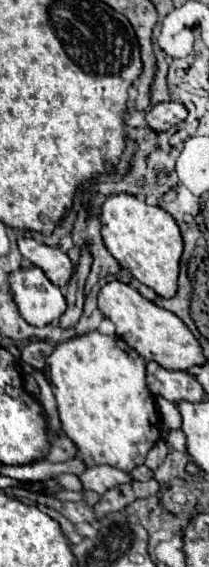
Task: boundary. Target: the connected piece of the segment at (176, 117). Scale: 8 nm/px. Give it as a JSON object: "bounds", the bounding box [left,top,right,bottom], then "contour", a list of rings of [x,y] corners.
{"bounds":[146,102,186,132],"contour":[[[162,102],[154,104],[146,110],[146,124],[154,132],[166,132],[172,126],[180,124],[186,118],[186,108],[178,102]]]}

